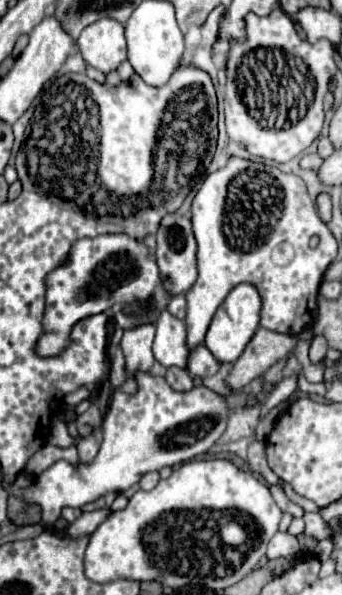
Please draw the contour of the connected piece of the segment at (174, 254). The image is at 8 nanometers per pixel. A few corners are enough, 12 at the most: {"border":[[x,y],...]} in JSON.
{"border":[[189,218],[161,220],[157,266],[171,296],[197,280]]}

